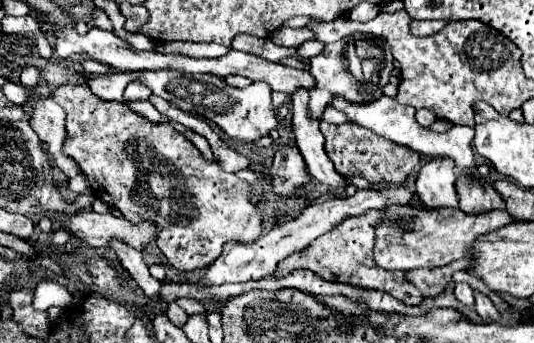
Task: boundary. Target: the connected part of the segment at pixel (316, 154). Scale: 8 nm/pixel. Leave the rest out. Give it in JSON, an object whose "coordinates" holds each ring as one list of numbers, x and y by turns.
{"coordinates":[[297,91,293,93,293,133,297,137,297,147,307,163,309,173,329,187,345,185,345,179,335,173,333,163,329,161,323,149,323,133,319,131,319,121,309,117,309,93]]}

